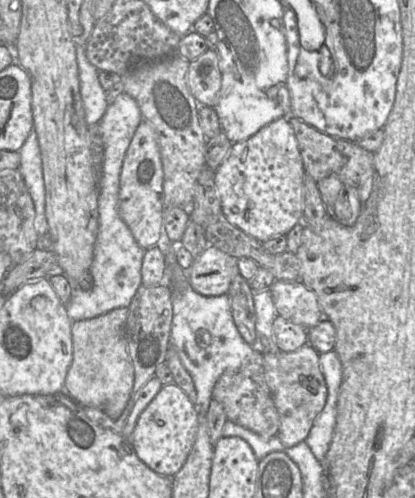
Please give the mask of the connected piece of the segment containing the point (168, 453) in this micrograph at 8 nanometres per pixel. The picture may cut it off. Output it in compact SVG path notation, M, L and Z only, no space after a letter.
M175 383L163 385L140 414L132 437L138 458L159 475L174 477L184 465L195 442L199 413L185 392Z

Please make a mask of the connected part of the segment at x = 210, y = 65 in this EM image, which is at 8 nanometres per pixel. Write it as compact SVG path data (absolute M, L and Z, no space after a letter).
M208 48L197 59L190 61L187 83L200 105L214 108L222 85L216 49Z

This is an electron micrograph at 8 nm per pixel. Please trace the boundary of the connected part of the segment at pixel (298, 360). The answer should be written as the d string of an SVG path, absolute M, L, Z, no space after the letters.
M310 344L293 352L263 355L265 378L280 417L277 436L286 447L305 441L327 400L327 386L319 364L319 353Z

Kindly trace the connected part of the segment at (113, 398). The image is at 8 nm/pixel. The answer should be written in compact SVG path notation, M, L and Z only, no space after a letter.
M126 307L116 308L92 319L72 321L73 360L64 390L82 407L97 407L112 419L122 414L134 384L134 367L126 342L128 312Z

